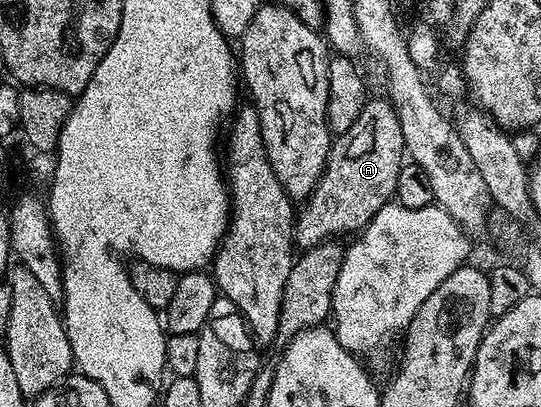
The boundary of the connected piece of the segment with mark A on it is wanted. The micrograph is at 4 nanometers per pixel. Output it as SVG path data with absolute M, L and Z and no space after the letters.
M369 98L362 113L358 113L358 121L354 121L354 125L346 129L346 133L335 136L326 169L312 196L301 206L304 208L301 211L299 208L298 218L294 223L294 239L299 246L301 243L301 248L309 249L337 237L344 237L340 235L351 236L363 231L376 216L378 209L382 209L395 196L398 173L406 162L406 148L400 113L387 98L384 99Z

